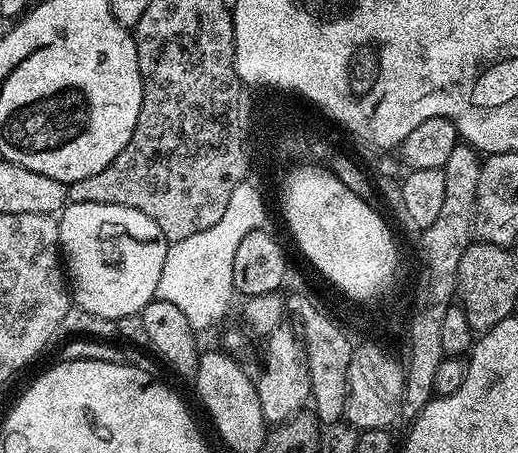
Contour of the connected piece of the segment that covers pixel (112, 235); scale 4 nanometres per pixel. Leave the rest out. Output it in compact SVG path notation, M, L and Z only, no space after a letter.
M70 202L62 207L57 215L58 219L58 245L60 247L61 257L64 259L64 270L68 275L68 286L72 291L73 301L82 310L87 310L90 314L95 314L98 318L130 318L141 315L142 309L154 301L158 285L160 284L160 272L164 272L164 256L168 245L163 238L160 228L156 228L156 220L148 220L144 212L136 212L136 208L124 208L120 204L80 204L79 202Z

